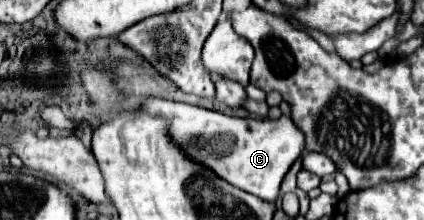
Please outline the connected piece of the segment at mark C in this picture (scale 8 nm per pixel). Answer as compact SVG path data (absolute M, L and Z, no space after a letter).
M146 98L144 110L168 120L170 138L186 152L186 156L190 156L190 160L210 168L228 184L266 202L274 202L278 198L284 174L306 148L302 130L292 122L290 116L282 116L280 120L236 118L164 98Z

